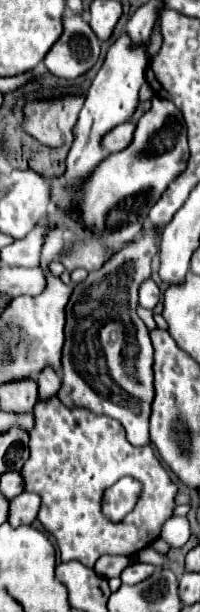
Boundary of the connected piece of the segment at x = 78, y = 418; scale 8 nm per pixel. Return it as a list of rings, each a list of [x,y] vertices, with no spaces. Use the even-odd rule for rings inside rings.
[[[58,395],[40,399],[32,415],[34,415],[34,429],[30,431],[30,459],[22,467],[22,475],[26,481],[26,491],[34,491],[42,497],[38,521],[44,525],[46,531],[50,531],[56,537],[62,561],[66,563],[66,561],[76,559],[86,567],[94,567],[96,559],[102,555],[132,557],[140,549],[154,543],[160,537],[160,527],[164,525],[164,521],[172,517],[172,511],[176,507],[178,485],[170,479],[168,471],[162,467],[158,457],[152,455],[152,447],[130,445],[118,421],[106,415],[96,415],[84,407],[78,407],[78,409],[64,407]],[[127,475],[144,485],[144,495],[138,497],[136,507],[120,523],[110,523],[100,511],[102,493],[108,485],[116,483],[120,477]]]

